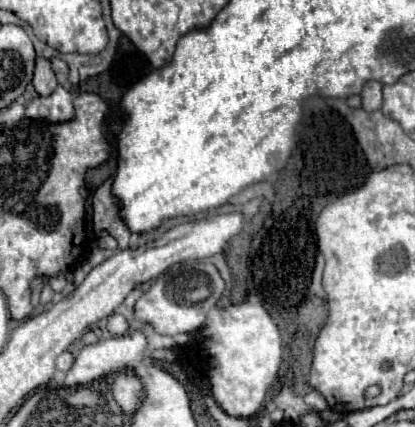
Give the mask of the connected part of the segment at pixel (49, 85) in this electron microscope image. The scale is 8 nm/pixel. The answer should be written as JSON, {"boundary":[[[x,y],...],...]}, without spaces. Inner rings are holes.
{"boundary":[[[39,58],[35,64],[35,76],[33,86],[39,92],[39,96],[49,96],[57,88],[57,78],[51,68],[51,62],[47,58]]]}

